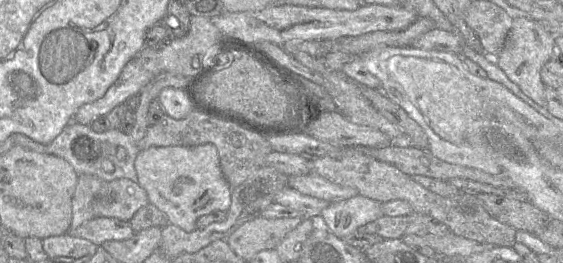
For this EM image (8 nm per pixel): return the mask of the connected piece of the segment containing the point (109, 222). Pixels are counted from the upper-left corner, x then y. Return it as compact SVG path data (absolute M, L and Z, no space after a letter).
M94 217L75 229L69 229L67 233L98 246L110 240L126 240L135 234L128 221L110 217Z

